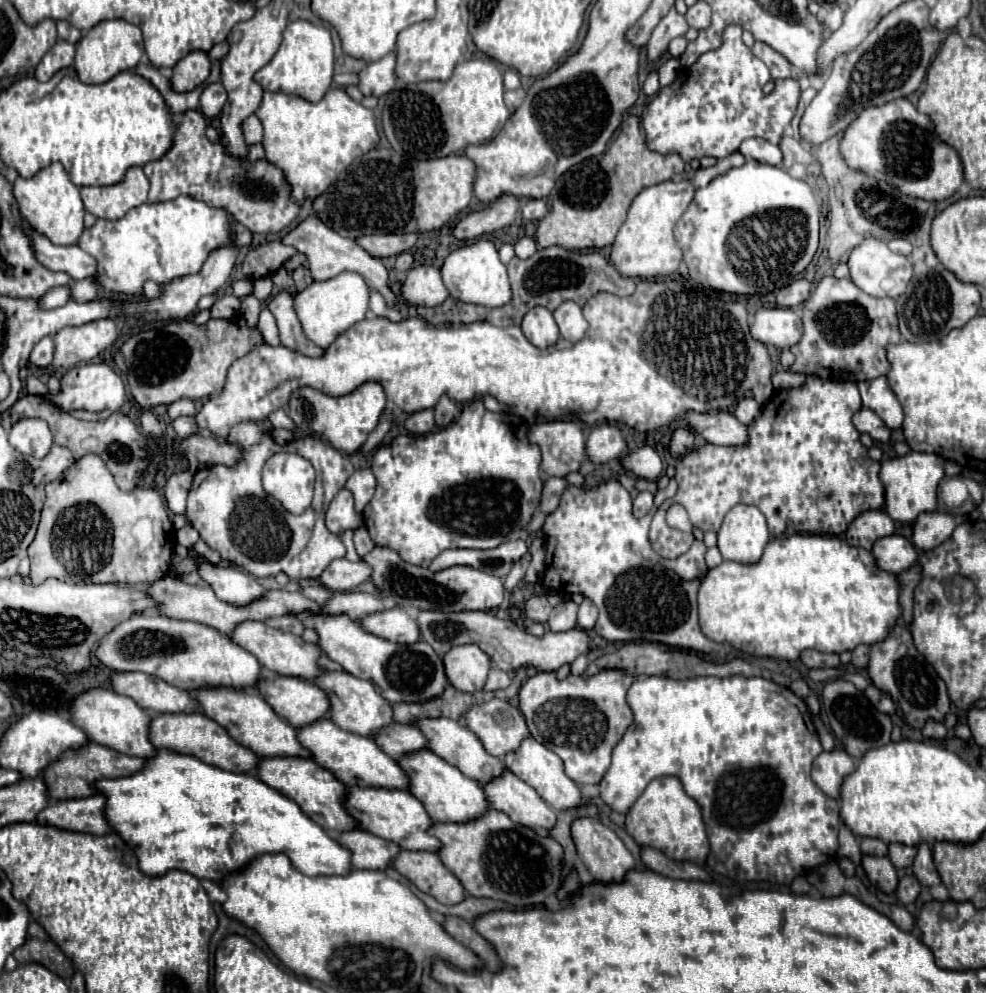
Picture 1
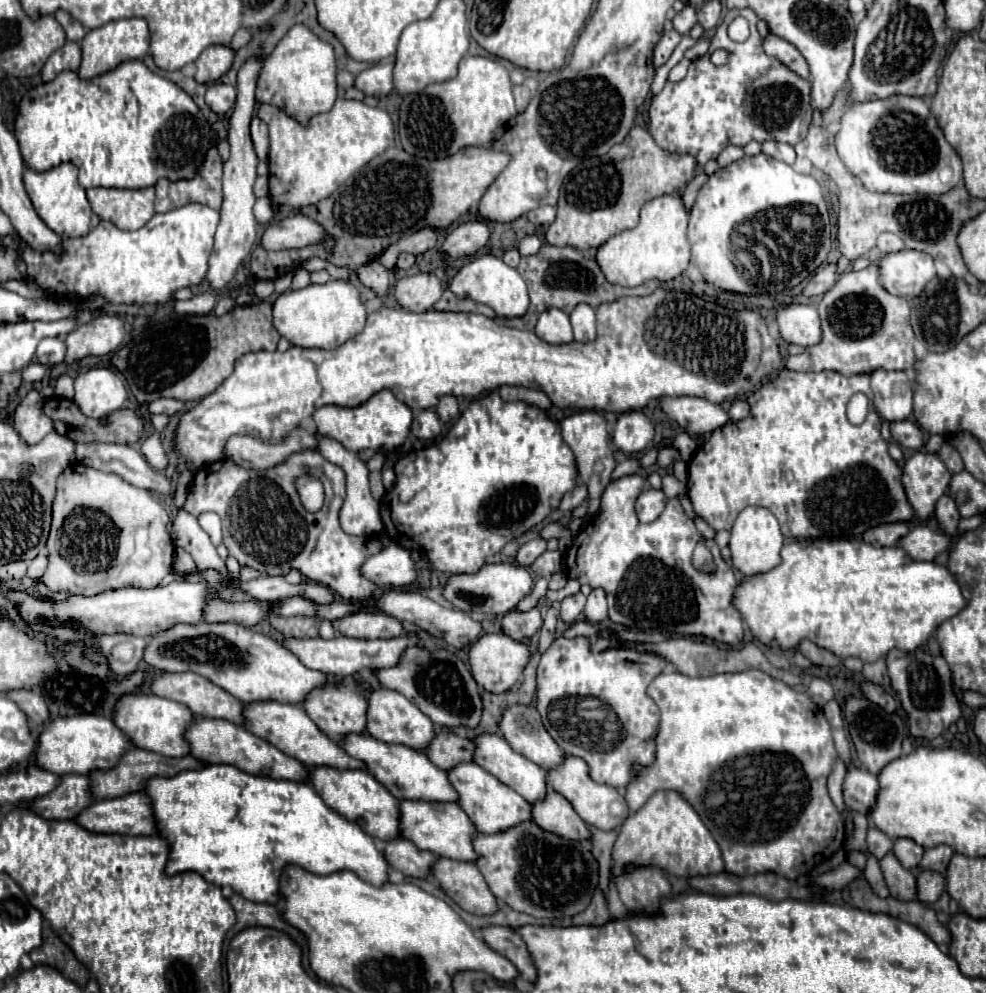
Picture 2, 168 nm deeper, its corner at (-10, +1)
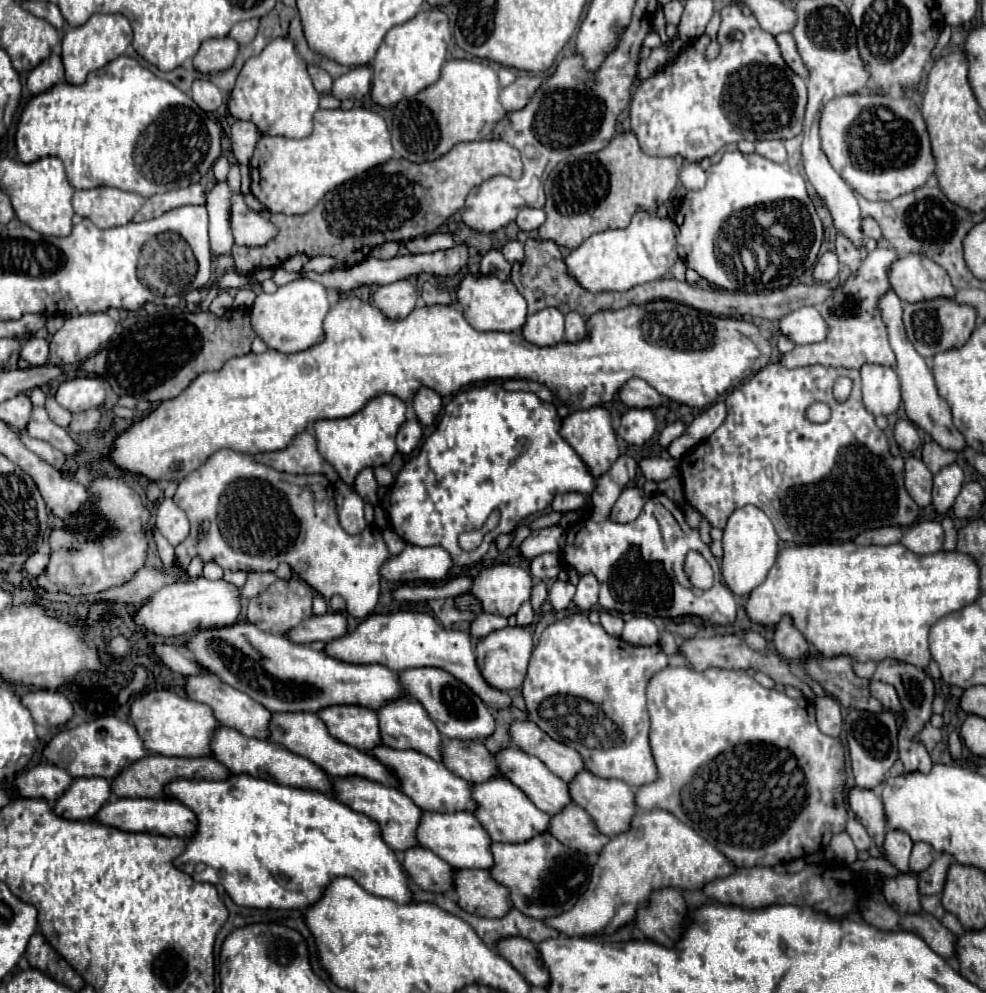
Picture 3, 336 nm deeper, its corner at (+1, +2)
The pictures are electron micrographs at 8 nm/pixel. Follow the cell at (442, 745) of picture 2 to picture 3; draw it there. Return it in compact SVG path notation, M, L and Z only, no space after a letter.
M442 740L442 764L466 782L484 782L496 772L494 756L482 740Z

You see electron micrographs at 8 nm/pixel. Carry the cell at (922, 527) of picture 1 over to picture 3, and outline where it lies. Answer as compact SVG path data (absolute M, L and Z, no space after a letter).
M950 464L942 468L934 476L934 490L932 490L932 506L938 514L948 514L960 488L962 488L964 472L958 464Z

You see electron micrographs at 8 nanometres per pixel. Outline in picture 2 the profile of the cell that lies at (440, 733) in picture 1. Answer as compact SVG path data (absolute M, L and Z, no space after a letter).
M481 735L475 741L475 763L481 765L485 771L489 771L491 775L495 775L501 783L509 785L511 789L515 789L521 797L525 797L529 803L539 803L545 799L545 795L549 793L549 783L547 783L547 769L529 761L527 757L523 757L521 753L517 753L503 737L499 735Z

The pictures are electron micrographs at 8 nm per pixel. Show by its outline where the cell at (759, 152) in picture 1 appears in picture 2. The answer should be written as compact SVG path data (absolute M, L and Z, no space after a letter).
M765 141L763 153L769 157L775 157L779 161L785 161L789 165L795 163L795 149L789 143L777 143L777 141Z

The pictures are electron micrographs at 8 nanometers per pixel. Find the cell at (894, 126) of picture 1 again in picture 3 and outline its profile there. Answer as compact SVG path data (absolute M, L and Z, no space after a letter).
M846 94L832 98L820 118L822 150L834 170L864 198L890 200L924 186L934 176L934 154L926 124L910 98Z

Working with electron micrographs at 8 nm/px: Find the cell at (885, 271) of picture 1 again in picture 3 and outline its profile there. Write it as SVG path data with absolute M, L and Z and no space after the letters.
M908 254L894 260L888 268L890 288L904 302L920 302L922 298L954 298L948 274L922 254Z

